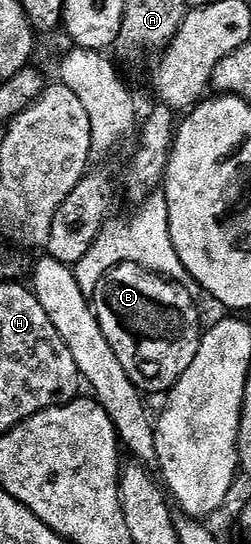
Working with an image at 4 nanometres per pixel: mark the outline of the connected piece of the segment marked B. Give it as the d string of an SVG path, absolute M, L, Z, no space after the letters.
M119 264L108 271L96 288L93 299L93 311L109 346L120 360L125 374L140 393L160 392L166 394L172 386L189 370L189 362L197 358L199 349L199 312L191 301L189 293L178 283L164 279L156 273L135 264Z

